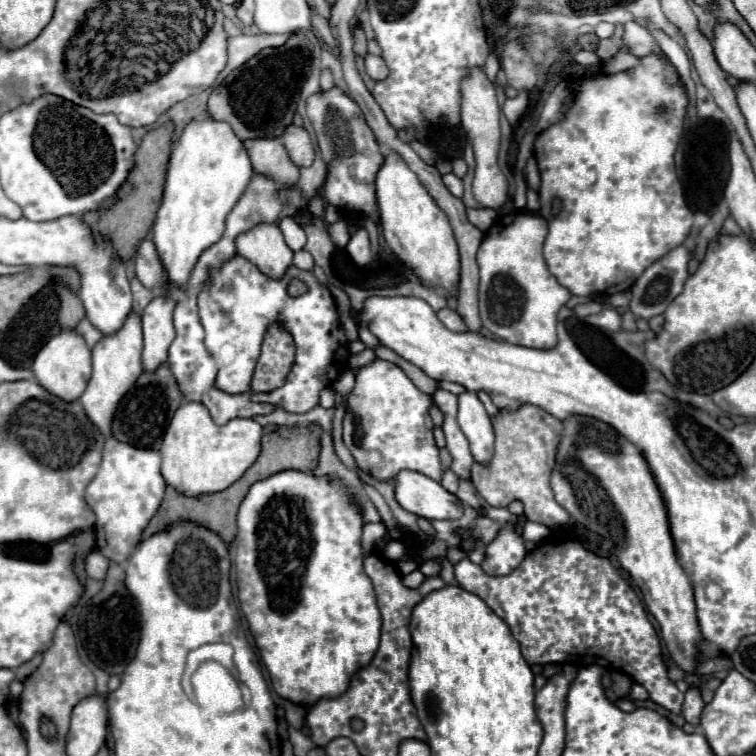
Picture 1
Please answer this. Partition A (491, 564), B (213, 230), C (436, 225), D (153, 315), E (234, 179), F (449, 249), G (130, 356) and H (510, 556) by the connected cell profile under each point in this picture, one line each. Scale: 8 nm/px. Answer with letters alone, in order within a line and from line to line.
A H
B E
C F
D
G

